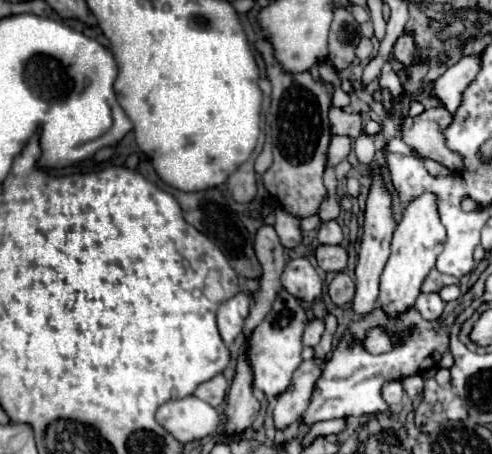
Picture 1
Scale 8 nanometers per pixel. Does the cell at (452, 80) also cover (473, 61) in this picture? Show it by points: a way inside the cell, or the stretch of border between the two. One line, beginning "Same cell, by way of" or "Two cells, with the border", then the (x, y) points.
Same cell, by way of (462, 69)

